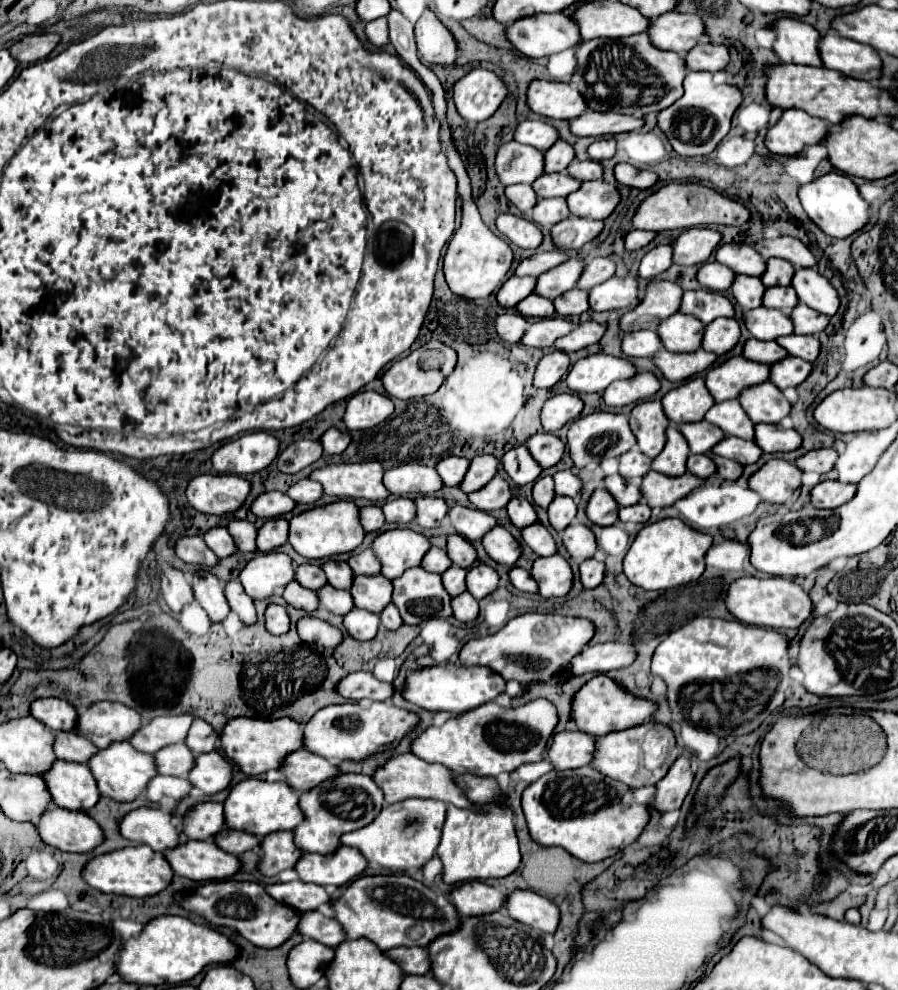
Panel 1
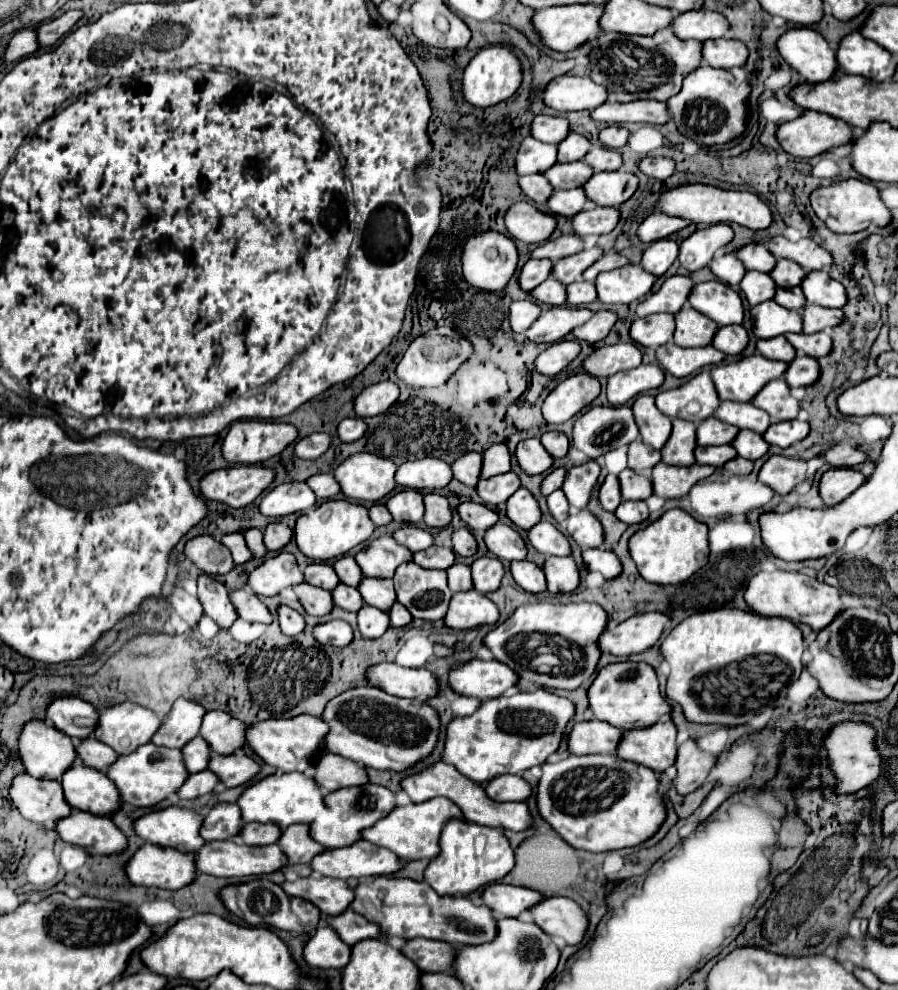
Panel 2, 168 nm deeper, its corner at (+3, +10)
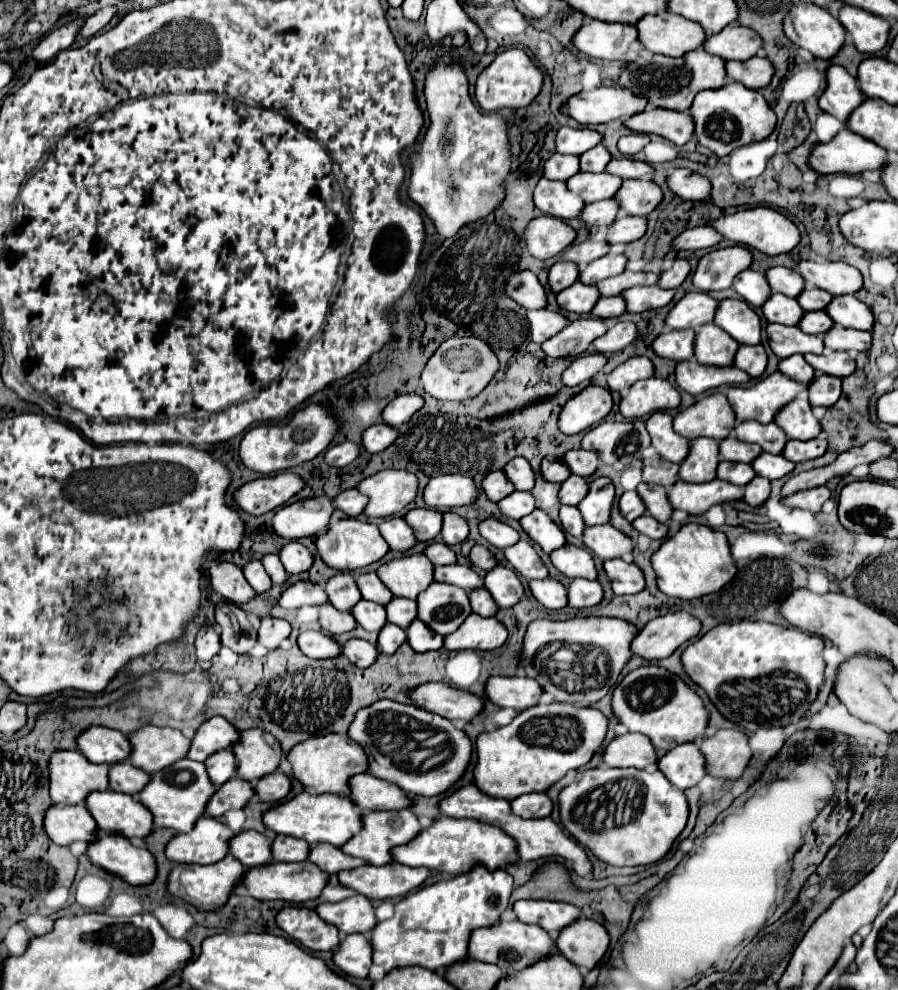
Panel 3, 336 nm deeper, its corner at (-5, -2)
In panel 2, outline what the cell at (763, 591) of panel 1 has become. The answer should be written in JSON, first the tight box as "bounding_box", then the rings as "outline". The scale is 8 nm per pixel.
{"bounding_box":[746,570,844,630],"outline":[[[784,570],[758,572],[750,580],[750,586],[746,588],[746,602],[754,612],[762,616],[788,618],[796,624],[808,624],[812,630],[826,628],[844,610],[840,594],[834,586],[818,582],[816,578],[810,578],[800,572],[784,572]]]}

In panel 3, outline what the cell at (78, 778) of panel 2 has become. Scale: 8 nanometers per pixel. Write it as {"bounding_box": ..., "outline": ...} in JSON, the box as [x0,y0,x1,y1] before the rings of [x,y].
{"bounding_box":[86,790,152,838],"outline":[[[96,790],[86,796],[86,808],[106,834],[122,834],[128,838],[144,838],[152,830],[150,812],[130,794],[112,790]]]}

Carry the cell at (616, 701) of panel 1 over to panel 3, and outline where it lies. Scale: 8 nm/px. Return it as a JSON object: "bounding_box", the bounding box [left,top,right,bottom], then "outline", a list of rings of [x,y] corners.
{"bounding_box":[612,664,708,754],"outline":[[[652,664],[632,670],[622,678],[620,684],[616,684],[612,692],[612,712],[618,722],[624,724],[630,732],[648,736],[652,740],[652,746],[658,748],[660,754],[678,744],[692,742],[698,734],[704,732],[708,722],[702,698],[678,676]]]}

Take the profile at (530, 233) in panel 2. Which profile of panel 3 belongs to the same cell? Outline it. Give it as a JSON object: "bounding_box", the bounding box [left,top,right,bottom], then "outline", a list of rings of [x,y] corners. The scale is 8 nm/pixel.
{"bounding_box":[524,216,576,260],"outline":[[[538,216],[528,222],[524,230],[524,242],[528,244],[528,252],[538,260],[548,260],[558,256],[566,246],[572,244],[576,232],[560,218]]]}

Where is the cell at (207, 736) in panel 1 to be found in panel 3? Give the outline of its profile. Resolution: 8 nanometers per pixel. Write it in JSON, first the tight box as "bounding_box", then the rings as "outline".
{"bounding_box":[230,730,284,782],"outline":[[[242,730],[240,744],[230,748],[236,756],[236,774],[242,780],[256,782],[274,772],[284,756],[278,740],[264,730]]]}

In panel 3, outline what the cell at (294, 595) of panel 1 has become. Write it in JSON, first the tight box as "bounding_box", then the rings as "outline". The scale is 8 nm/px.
{"bounding_box":[318,602,356,636],"outline":[[[330,602],[320,604],[318,612],[320,612],[320,626],[322,626],[322,630],[330,632],[332,636],[350,632],[356,626],[356,620],[350,616],[350,612],[340,612]]]}

